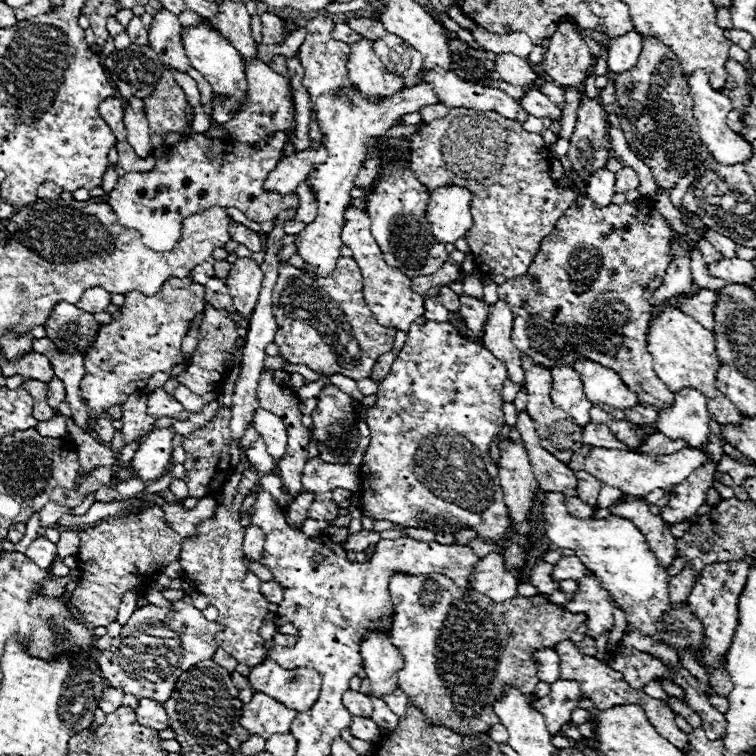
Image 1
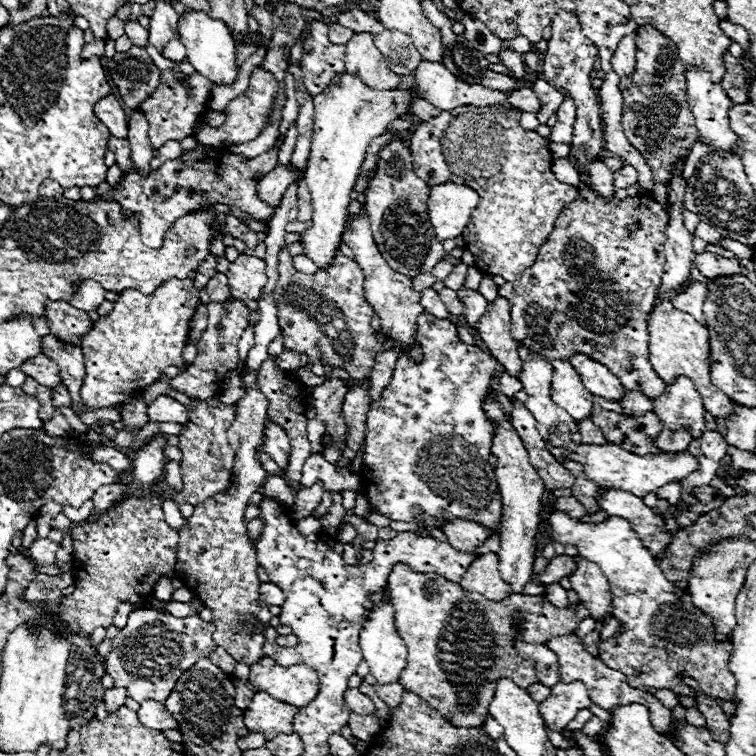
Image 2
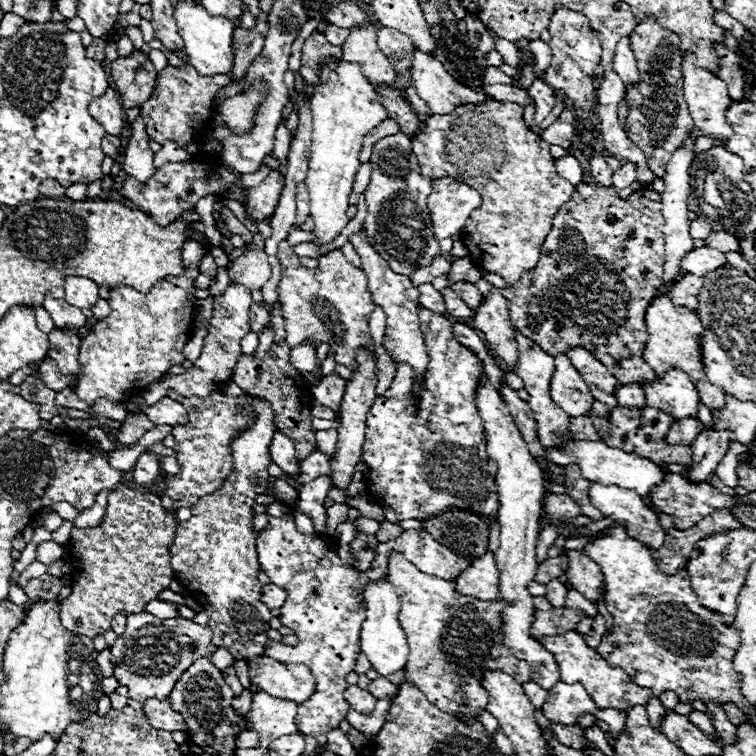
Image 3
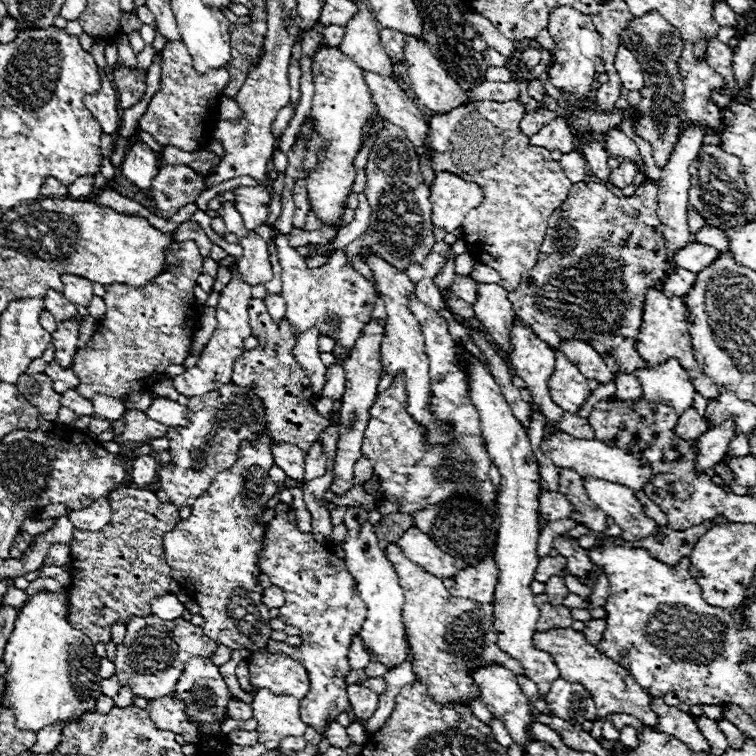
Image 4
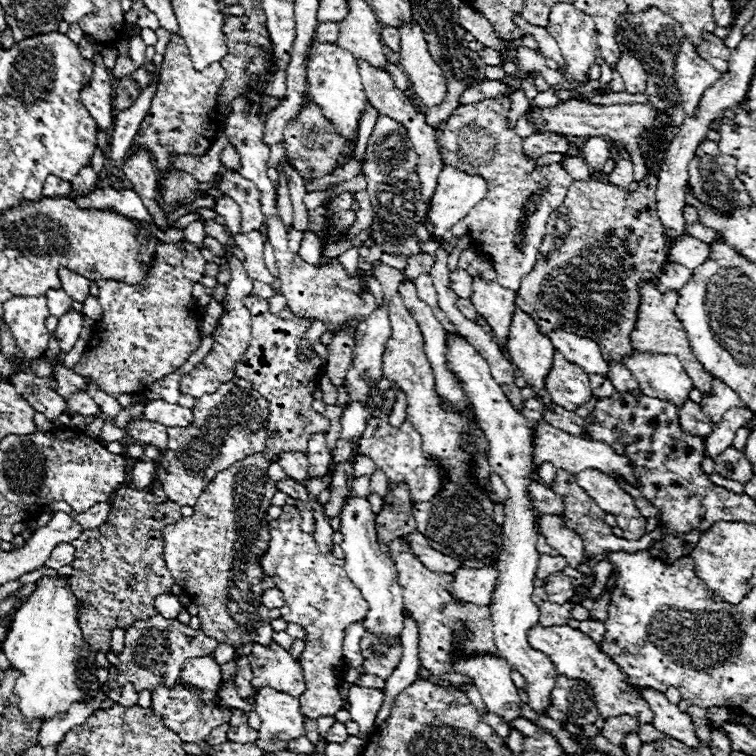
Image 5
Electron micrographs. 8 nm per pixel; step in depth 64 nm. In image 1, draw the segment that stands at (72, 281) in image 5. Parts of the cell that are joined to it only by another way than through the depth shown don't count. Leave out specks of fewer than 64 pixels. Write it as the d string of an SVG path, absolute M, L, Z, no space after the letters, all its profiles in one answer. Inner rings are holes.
M94 286L94 288L84 290L80 302L76 302L76 306L80 306L80 310L90 312L90 314L104 312L108 304L110 304L110 292L102 290L100 286Z

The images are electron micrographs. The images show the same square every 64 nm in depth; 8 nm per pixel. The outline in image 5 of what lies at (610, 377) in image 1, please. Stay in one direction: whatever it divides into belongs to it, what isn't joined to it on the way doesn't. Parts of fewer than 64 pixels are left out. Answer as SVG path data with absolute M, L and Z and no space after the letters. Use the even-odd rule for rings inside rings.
M554 330L550 340L556 350L568 358L568 362L578 364L586 374L602 374L608 372L608 362L602 358L600 348L590 338L580 338L578 334L568 334L564 330Z

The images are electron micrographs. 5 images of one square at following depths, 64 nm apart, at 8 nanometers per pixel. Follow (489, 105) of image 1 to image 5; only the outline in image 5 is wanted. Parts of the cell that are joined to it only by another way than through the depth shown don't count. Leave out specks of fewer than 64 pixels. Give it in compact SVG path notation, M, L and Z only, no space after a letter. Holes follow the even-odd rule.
M402 22L400 32L400 64L412 80L412 92L426 108L438 106L446 96L446 78L440 66L432 60L424 32L418 24Z

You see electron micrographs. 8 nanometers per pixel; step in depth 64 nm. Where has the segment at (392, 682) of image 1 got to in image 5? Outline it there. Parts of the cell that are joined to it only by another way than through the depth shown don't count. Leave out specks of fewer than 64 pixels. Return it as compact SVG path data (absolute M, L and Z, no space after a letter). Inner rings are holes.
M346 496L342 512L340 512L340 532L342 532L342 548L346 552L346 572L354 586L362 592L364 600L370 604L368 616L364 620L366 630L378 634L384 640L398 638L402 632L404 622L404 602L402 602L402 588L398 584L398 574L394 562L380 550L376 538L376 522L372 504L368 498Z

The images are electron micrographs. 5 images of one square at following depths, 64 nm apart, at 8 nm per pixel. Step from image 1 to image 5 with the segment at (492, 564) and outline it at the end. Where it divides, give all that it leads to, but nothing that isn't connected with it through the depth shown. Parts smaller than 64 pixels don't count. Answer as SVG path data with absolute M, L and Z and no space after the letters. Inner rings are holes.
M460 568L454 572L454 582L450 584L450 594L468 604L476 606L488 606L492 598L492 590L496 584L498 572L490 568Z

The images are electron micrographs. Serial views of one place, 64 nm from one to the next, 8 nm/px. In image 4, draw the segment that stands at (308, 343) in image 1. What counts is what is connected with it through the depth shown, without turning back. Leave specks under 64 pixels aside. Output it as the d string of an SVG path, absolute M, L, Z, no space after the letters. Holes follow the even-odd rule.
M272 228L272 240L282 268L282 298L286 300L286 318L292 322L294 332L302 334L310 326L318 326L322 336L338 340L344 348L352 348L360 330L370 322L376 294L372 284L362 278L348 262L342 250L334 252L320 268L308 268L306 260L288 246L288 236Z

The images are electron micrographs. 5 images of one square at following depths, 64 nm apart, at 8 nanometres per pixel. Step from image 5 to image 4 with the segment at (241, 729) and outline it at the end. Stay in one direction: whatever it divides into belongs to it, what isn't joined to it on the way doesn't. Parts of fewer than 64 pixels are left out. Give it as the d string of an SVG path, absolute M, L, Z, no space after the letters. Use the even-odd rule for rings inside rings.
M232 730L228 734L228 742L230 744L238 744L238 746L252 746L258 742L258 734L256 730L252 732L246 732L246 730Z

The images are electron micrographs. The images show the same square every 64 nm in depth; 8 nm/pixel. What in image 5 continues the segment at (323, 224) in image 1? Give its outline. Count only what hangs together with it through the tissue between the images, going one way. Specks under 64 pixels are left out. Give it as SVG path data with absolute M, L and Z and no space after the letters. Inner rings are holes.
M314 40L312 54L308 60L308 84L310 96L316 104L320 104L324 116L336 124L336 128L340 130L340 134L344 134L346 140L354 140L366 104L366 94L358 74L356 58L336 44Z

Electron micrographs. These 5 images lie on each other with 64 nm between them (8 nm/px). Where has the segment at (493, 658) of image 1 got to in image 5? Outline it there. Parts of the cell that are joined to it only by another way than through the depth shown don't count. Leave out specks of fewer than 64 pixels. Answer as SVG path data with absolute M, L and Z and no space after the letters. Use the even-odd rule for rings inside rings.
M396 538L390 542L390 558L394 560L394 566L398 570L398 582L404 592L404 608L412 614L412 618L418 624L420 632L420 666L430 670L434 674L432 682L458 688L464 682L470 682L468 678L460 676L452 668L452 654L456 650L464 654L498 654L492 638L492 620L488 606L470 606L456 602L450 592L446 590L448 584L454 580L452 574L436 574L428 570L420 558L410 550L406 538ZM534 588L534 604L538 604L540 610L540 624L542 626L554 626L554 624L566 624L570 620L570 612L576 604L580 604L582 598L576 596L570 602L564 602L564 606L556 606L548 602L548 596L544 588Z

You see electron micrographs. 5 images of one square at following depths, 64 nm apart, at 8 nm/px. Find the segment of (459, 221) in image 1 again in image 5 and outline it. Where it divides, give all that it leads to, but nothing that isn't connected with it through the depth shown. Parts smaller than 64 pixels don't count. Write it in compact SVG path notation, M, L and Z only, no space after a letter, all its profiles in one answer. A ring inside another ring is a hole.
M444 166L430 206L430 220L436 228L436 236L444 236L444 232L464 218L472 206L484 200L486 194L488 186L484 178Z

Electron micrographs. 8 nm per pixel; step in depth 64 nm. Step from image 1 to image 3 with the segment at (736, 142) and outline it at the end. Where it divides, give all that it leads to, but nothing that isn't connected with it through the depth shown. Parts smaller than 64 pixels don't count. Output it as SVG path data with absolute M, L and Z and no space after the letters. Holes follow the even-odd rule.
M684 54L682 70L684 70L684 98L688 102L688 112L692 114L696 130L702 132L704 136L712 136L716 140L730 138L732 128L726 122L726 110L732 104L732 98L728 96L726 84L716 74L712 74L710 70L698 68L694 64L694 54Z

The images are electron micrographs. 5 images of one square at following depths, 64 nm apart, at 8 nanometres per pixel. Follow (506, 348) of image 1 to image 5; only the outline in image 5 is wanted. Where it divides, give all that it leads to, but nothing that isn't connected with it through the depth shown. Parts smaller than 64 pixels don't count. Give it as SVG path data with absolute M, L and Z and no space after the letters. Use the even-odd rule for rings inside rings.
M474 278L472 284L472 304L478 310L478 314L488 322L492 328L492 334L498 338L498 342L504 346L508 328L514 314L514 298L516 292L502 288L496 280L484 280Z

